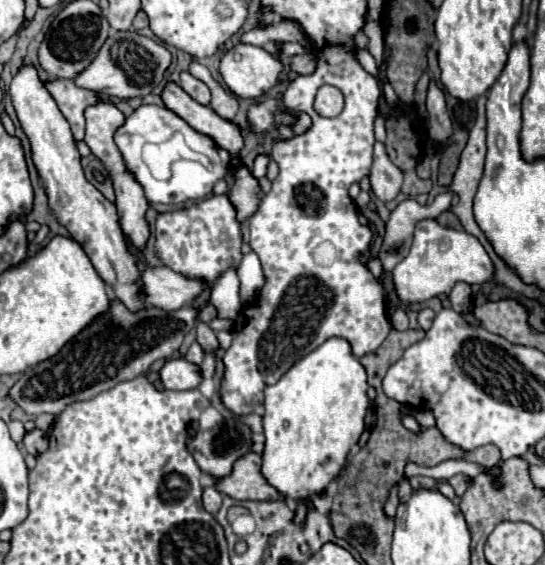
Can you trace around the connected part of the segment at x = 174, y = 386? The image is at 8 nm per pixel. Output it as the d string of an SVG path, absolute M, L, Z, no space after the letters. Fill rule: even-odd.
M184 356L166 362L160 370L160 378L168 390L192 390L202 382L200 366L188 362Z

